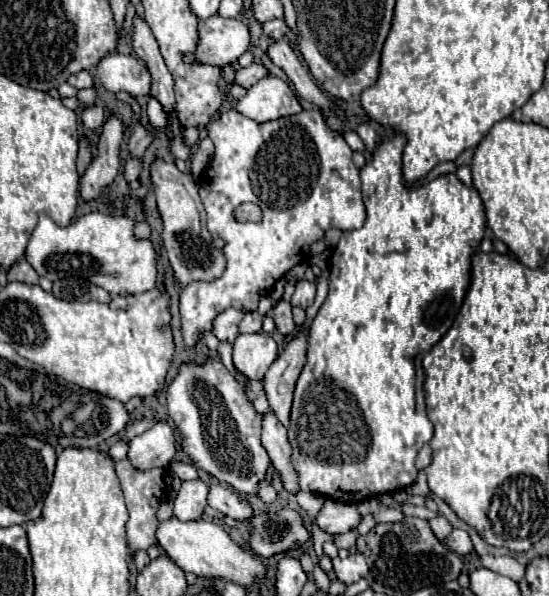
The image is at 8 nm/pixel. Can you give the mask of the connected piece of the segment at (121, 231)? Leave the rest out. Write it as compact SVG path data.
M46 213L30 237L26 247L26 261L40 277L58 281L64 277L86 279L110 295L142 295L152 291L158 281L158 255L148 239L134 237L134 219L112 213L86 213L72 221L68 227L56 225Z

